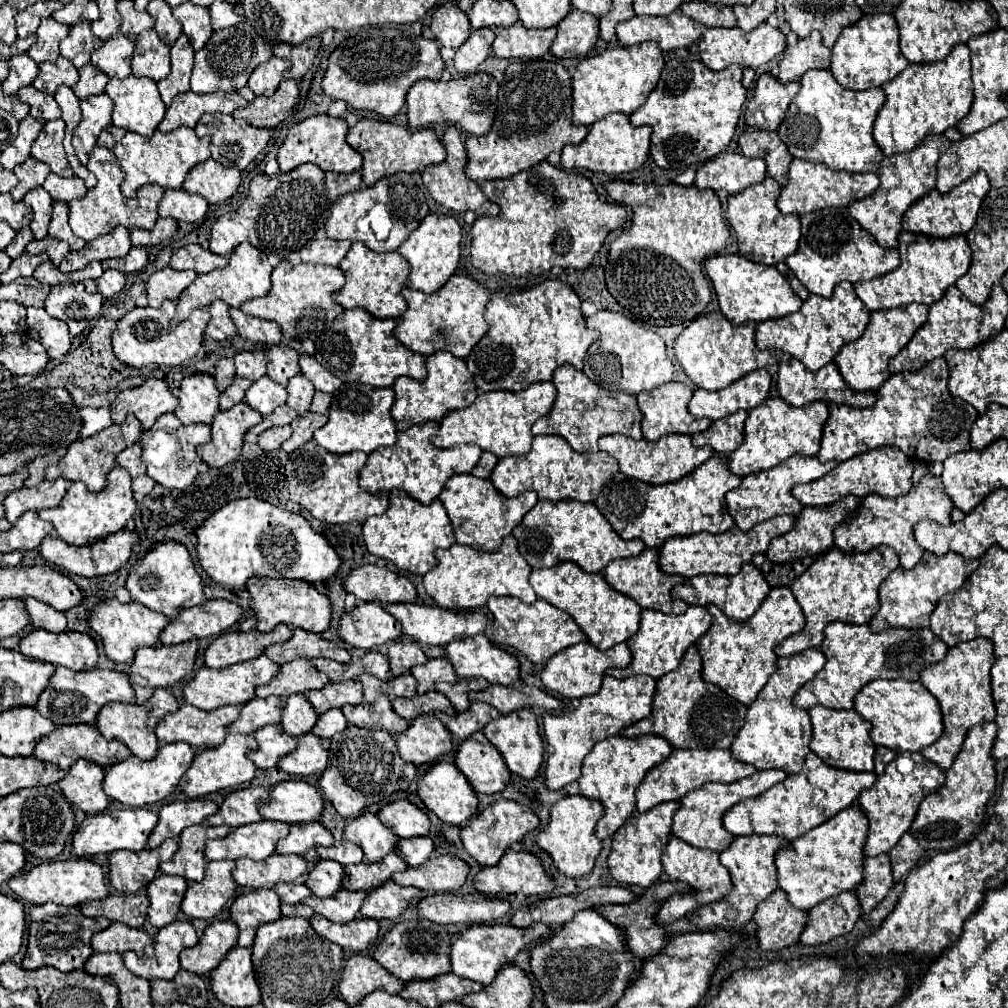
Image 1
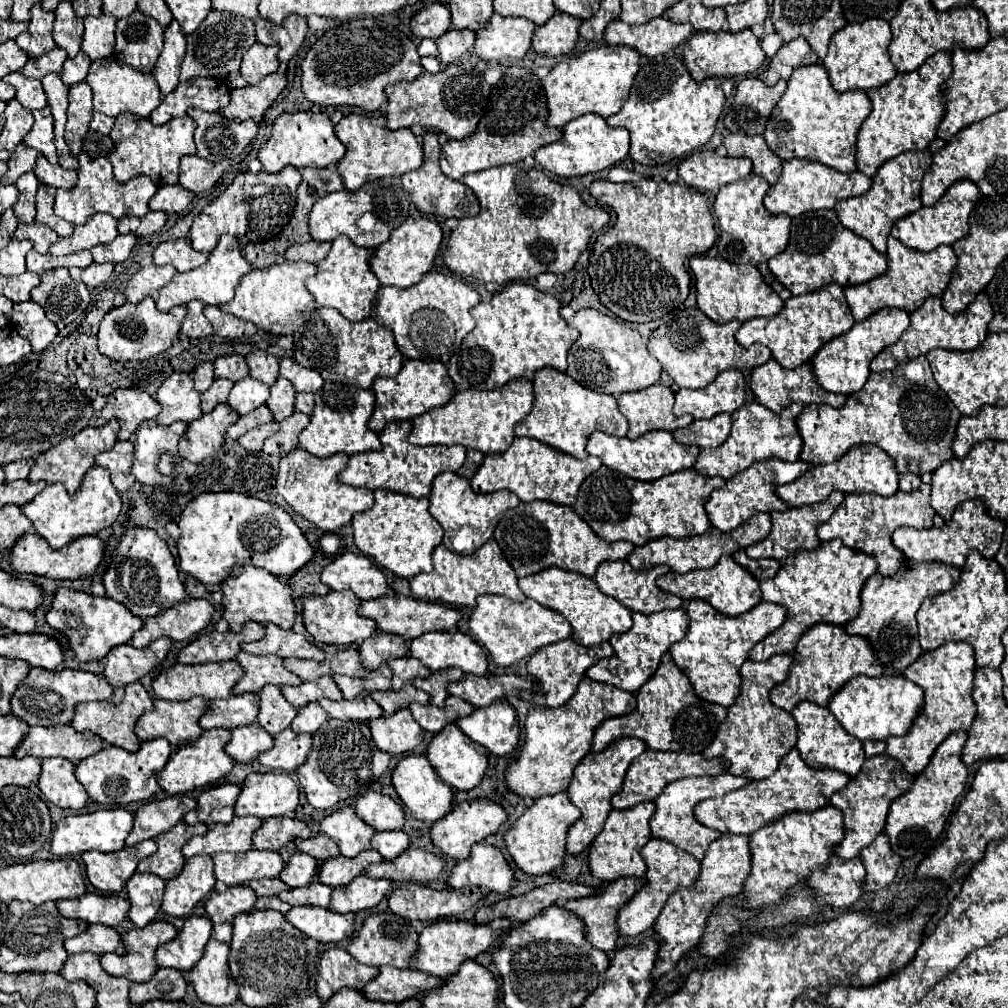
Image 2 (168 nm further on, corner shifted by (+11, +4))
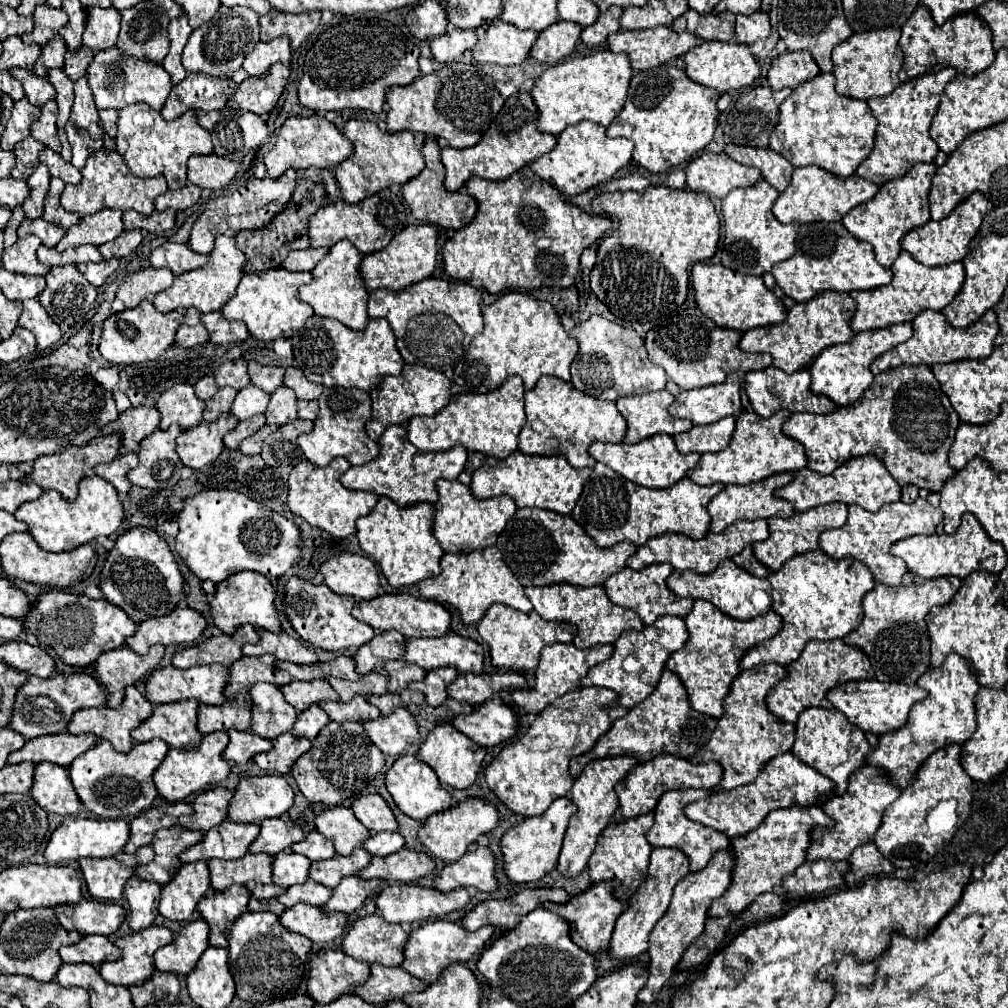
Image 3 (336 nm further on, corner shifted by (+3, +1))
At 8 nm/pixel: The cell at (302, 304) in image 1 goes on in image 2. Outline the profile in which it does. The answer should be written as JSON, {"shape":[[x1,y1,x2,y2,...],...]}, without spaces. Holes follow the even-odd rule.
{"shape":[[284,261,282,265,274,263,270,267,252,269,236,287,234,299,220,305,220,309,238,319,252,321,258,329,264,329,266,333,292,335,310,317,310,311,316,311,316,301,310,291,306,291,306,279,314,273,316,265,304,261]]}

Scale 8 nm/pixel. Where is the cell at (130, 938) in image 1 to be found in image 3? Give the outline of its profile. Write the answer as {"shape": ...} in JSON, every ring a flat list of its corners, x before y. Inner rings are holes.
{"shape":[[84,936,80,942,62,946,58,950,62,962,68,964,92,964,100,966,102,962,116,962,122,954,106,936]]}

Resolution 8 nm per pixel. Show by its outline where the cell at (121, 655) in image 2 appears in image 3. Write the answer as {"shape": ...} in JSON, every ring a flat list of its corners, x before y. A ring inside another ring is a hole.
{"shape":[[128,646,108,650,96,660,96,678,106,686,106,706,116,708,124,698,124,688,136,684,146,674,150,674,164,656,164,646,152,646,148,654,138,656]]}

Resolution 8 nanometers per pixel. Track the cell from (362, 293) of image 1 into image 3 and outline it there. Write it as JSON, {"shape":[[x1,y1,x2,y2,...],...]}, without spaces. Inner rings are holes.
{"shape":[[342,240,334,244,330,252,322,258,322,262,318,262,318,266,312,270,312,282,306,286,300,286,298,298,308,306,312,306,316,316,334,318,352,330,364,330,370,318,366,312,368,290,362,284,362,278,358,272,360,260,362,260,362,254,358,254,358,250,350,246,350,242]]}

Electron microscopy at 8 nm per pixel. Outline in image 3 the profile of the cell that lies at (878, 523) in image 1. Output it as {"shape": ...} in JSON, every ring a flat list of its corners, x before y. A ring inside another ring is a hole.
{"shape":[[918,498,912,504,904,504,904,502,886,504,876,514,866,512,860,506,848,506,846,524,842,528,826,530,824,534,820,534,820,550,824,554,832,556,834,560,854,558,854,560,862,562,864,566,868,566,868,570,872,570,872,576,876,578,876,582,882,582,882,584,894,588,900,584,902,576,906,574,906,562,892,556,890,546,906,536,934,534,936,526,942,522,942,518,944,518,942,510,930,506,930,502,926,498]]}

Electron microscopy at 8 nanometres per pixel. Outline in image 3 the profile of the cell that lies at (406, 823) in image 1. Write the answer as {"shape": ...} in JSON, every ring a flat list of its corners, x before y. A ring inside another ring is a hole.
{"shape":[[366,794,360,796,352,802,352,812,354,816,370,830,370,832,382,832,382,830,390,830,396,832,398,830,398,822,392,814,392,810,388,808,388,804,384,802,384,798,380,794]]}

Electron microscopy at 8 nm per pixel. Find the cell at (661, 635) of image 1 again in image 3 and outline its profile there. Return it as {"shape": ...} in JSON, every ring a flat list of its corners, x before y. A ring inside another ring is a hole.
{"shape":[[662,616,652,626,644,626,638,632,622,632,620,638,614,642,614,654,606,662,590,668,588,674,582,678,582,686,610,688,618,694,620,706,632,708,634,704,642,702,650,692,654,692,668,656,680,650,686,640,688,630,678,616]]}

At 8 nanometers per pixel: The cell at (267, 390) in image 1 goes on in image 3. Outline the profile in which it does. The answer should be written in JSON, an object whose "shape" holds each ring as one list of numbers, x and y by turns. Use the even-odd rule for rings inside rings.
{"shape":[[246,386,242,388,236,398,234,398,234,404,230,408,230,414,236,416,238,420,248,420,252,418,254,414,260,414,260,412,266,412,266,406,268,406,268,400,270,396,262,390,258,390,256,386]]}

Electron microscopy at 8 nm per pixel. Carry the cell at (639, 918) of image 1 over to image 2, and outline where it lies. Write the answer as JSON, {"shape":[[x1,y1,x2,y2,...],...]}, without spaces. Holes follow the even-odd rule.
{"shape":[[624,877,624,879,616,879,612,883,608,883,606,887,602,887,602,893,596,897,584,897,584,899,572,899,572,901,558,901,560,907,576,913,584,923,586,923,586,939,596,947,602,949,606,953,612,953,616,949,616,941,618,941,618,911,622,909,624,903,628,903,636,891,640,891,646,885,646,879,638,879,638,877]]}

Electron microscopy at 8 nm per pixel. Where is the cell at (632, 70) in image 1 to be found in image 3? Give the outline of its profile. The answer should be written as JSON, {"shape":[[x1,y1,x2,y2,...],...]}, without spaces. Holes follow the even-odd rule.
{"shape":[[600,50,584,58,572,58,550,66,536,78,534,88,530,90,530,96,538,106,538,130,558,136,566,126,580,120,592,120,608,128,626,102,630,78,632,68,626,54,616,54,612,50]]}

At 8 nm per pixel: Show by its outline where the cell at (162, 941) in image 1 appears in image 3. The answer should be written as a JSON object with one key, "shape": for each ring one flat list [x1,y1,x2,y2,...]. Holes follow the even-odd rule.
{"shape":[[148,926,140,932,132,932,124,938,116,938,114,946,122,950,118,962,104,962,100,976,116,986,132,986,146,982,154,972,154,952,174,940,174,934,164,926]]}

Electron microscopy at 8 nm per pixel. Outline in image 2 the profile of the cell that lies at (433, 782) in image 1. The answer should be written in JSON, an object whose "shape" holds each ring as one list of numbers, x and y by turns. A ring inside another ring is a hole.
{"shape":[[412,755,412,757,400,759,392,773,392,785,398,791,404,805,414,813,414,817,424,823,430,823,430,825,436,823,438,819,446,817,454,807,454,789,442,783,442,779,438,779,434,767,424,755]]}

